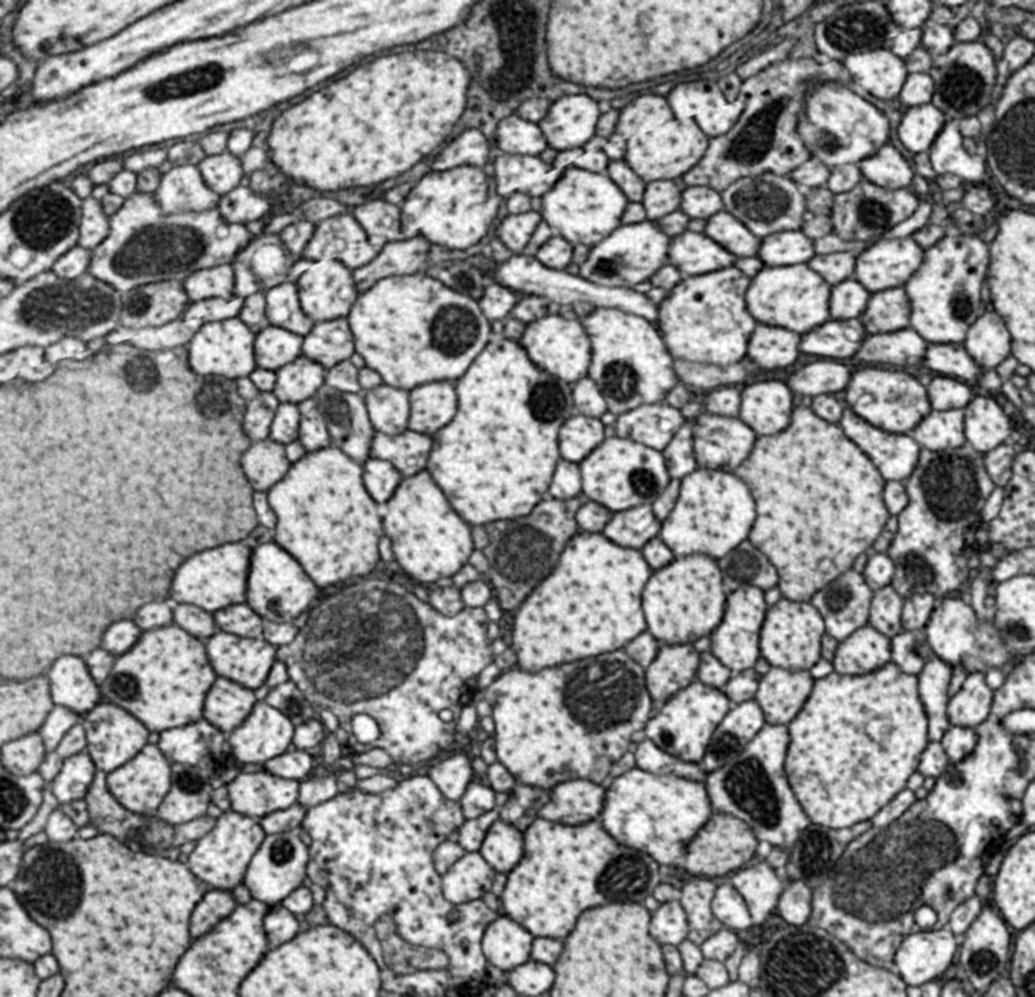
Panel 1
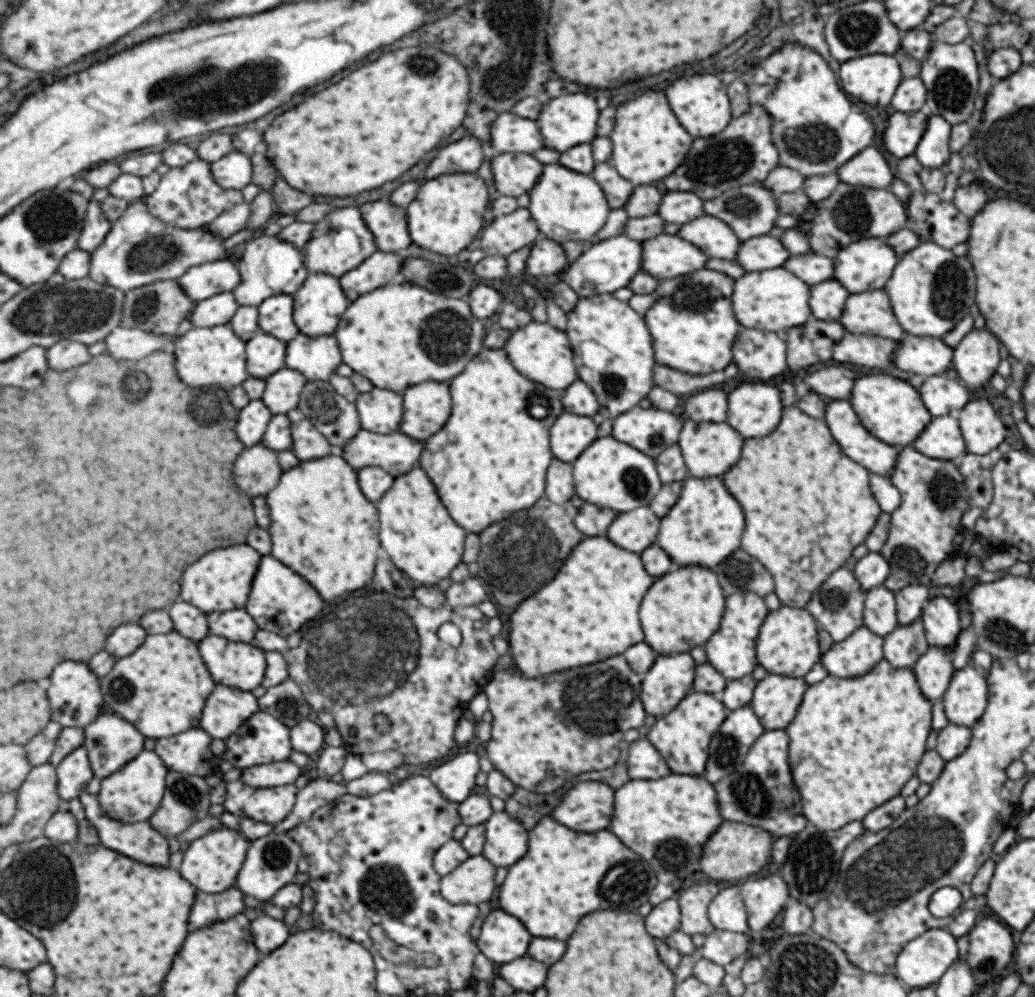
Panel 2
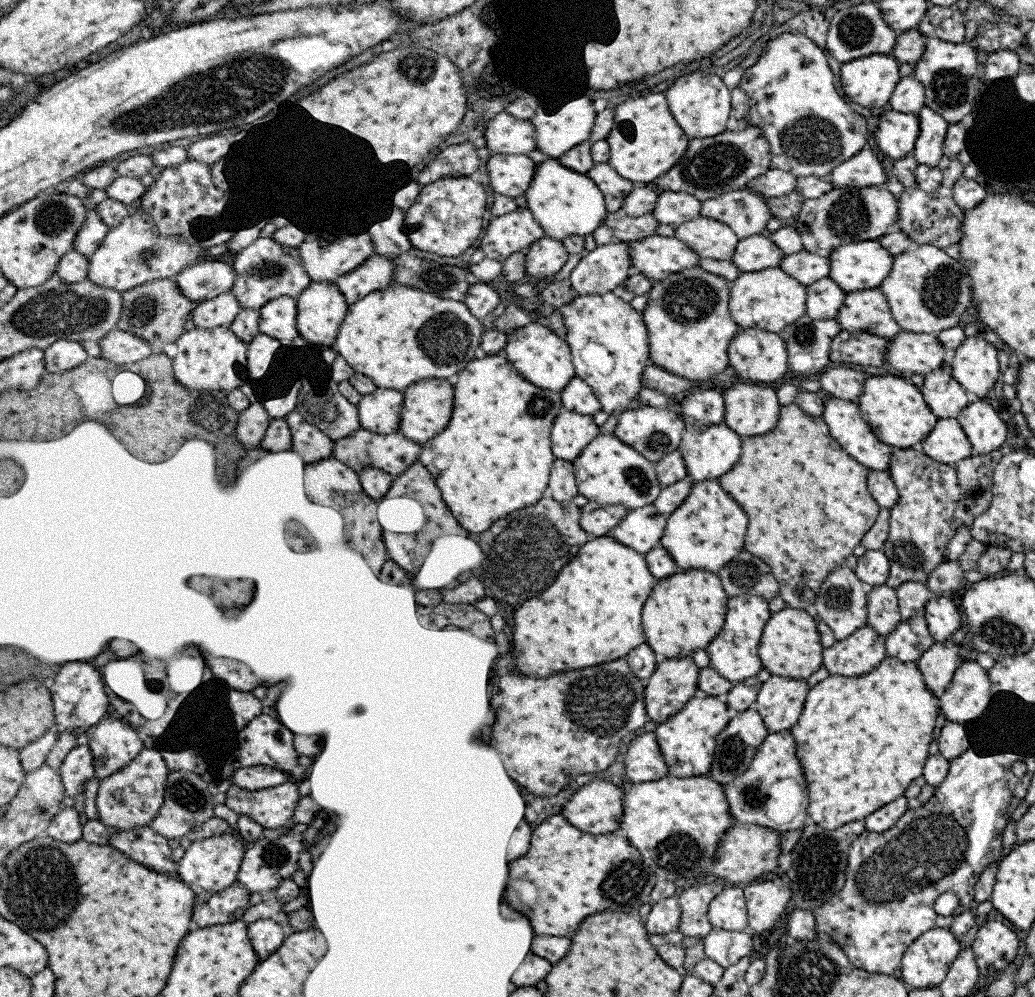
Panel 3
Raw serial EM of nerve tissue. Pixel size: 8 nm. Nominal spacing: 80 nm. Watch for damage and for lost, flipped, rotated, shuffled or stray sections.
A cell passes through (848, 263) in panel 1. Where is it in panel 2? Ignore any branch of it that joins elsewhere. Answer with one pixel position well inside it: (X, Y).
(812, 268)

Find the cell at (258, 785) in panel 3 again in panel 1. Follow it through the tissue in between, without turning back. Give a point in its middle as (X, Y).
(295, 766)

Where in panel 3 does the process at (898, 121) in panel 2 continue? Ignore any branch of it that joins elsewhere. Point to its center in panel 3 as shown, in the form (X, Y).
(896, 133)

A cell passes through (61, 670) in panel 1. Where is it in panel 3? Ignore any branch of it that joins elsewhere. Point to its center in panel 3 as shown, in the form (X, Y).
(80, 697)

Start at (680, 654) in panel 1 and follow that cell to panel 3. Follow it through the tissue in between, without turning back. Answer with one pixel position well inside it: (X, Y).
(673, 683)

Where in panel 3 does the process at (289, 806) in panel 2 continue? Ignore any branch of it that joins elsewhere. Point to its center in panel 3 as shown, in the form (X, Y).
(273, 808)

